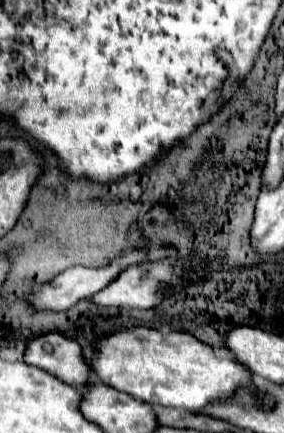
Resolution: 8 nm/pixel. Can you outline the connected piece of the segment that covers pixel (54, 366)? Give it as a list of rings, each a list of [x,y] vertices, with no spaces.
[[[57,332],[29,340],[25,344],[23,362],[49,372],[71,386],[83,388],[83,384],[89,384],[91,370],[85,362],[81,346]]]

